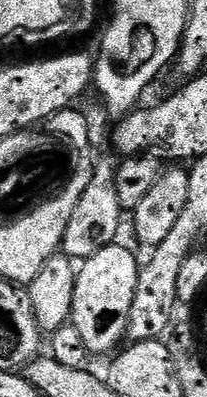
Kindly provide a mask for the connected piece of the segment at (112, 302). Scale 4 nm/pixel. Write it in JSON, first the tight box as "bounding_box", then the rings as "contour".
{"bounding_box":[70,244,140,356],"contour":[[[112,244],[99,250],[78,267],[75,275],[70,325],[81,332],[85,348],[89,348],[95,356],[110,355],[124,345],[129,308],[133,308],[133,292],[137,292],[140,259],[135,259],[125,247],[119,245]]]}

